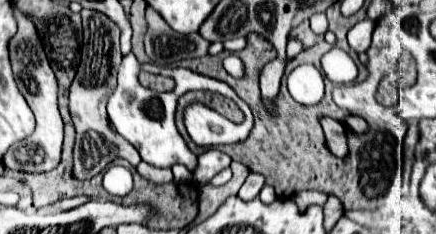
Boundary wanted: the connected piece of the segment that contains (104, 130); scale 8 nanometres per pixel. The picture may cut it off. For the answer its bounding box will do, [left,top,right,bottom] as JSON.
[69,36,141,180]

